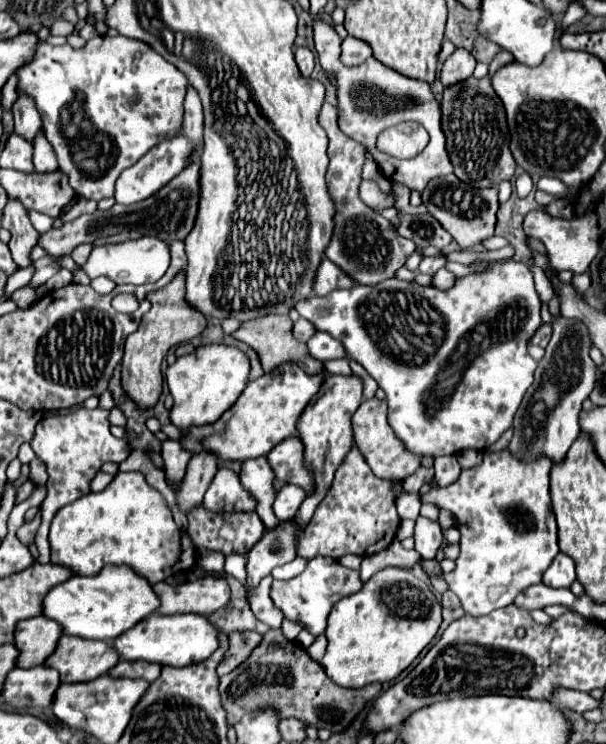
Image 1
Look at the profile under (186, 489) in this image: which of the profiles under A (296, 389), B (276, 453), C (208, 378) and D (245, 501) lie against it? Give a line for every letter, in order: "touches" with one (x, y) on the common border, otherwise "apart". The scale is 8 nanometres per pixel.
A: touches (211, 453)
B: apart
C: apart
D: touches (210, 483)

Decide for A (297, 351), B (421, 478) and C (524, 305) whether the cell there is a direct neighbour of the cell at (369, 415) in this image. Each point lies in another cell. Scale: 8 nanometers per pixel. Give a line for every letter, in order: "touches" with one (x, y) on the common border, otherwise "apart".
A: apart
B: touches (410, 474)
C: touches (396, 436)

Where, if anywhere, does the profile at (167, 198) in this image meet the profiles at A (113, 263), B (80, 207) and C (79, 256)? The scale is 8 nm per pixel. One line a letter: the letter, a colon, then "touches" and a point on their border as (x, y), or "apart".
A: touches (158, 238)
B: touches (80, 215)
C: touches (80, 244)

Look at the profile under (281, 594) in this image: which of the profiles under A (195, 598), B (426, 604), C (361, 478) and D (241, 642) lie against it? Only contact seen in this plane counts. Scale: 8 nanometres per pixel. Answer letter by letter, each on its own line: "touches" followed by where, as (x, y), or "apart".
A: apart
B: touches (336, 602)
C: touches (324, 557)
D: apart

